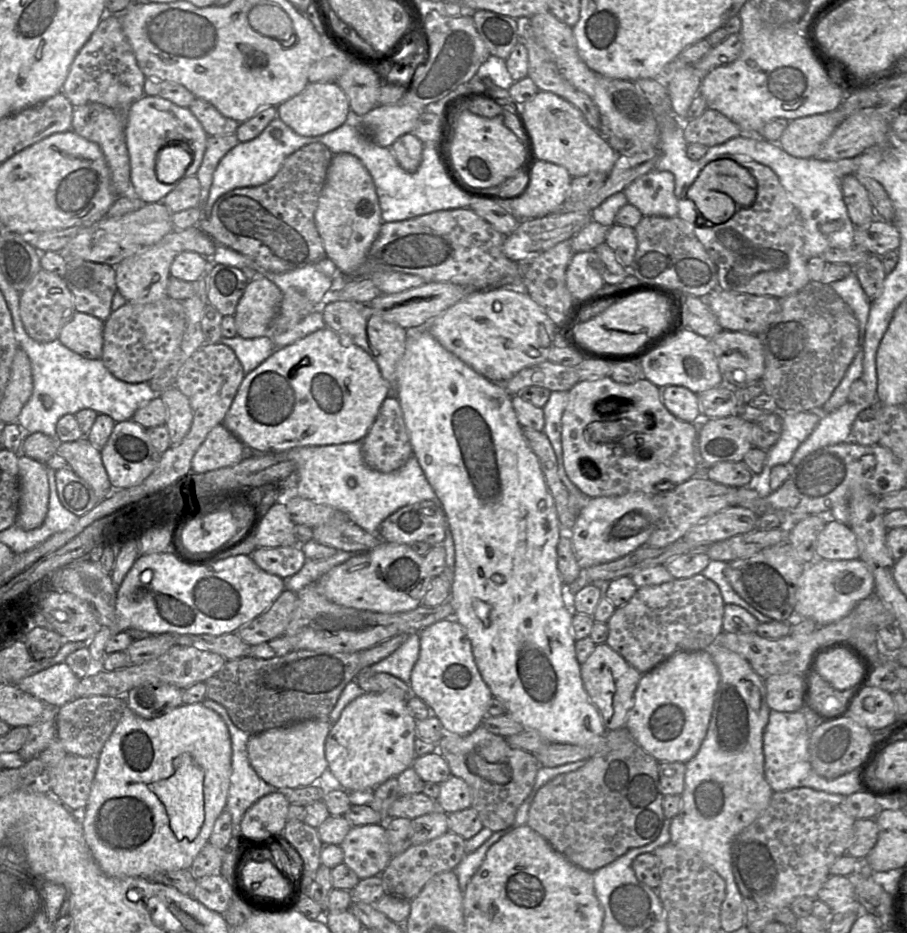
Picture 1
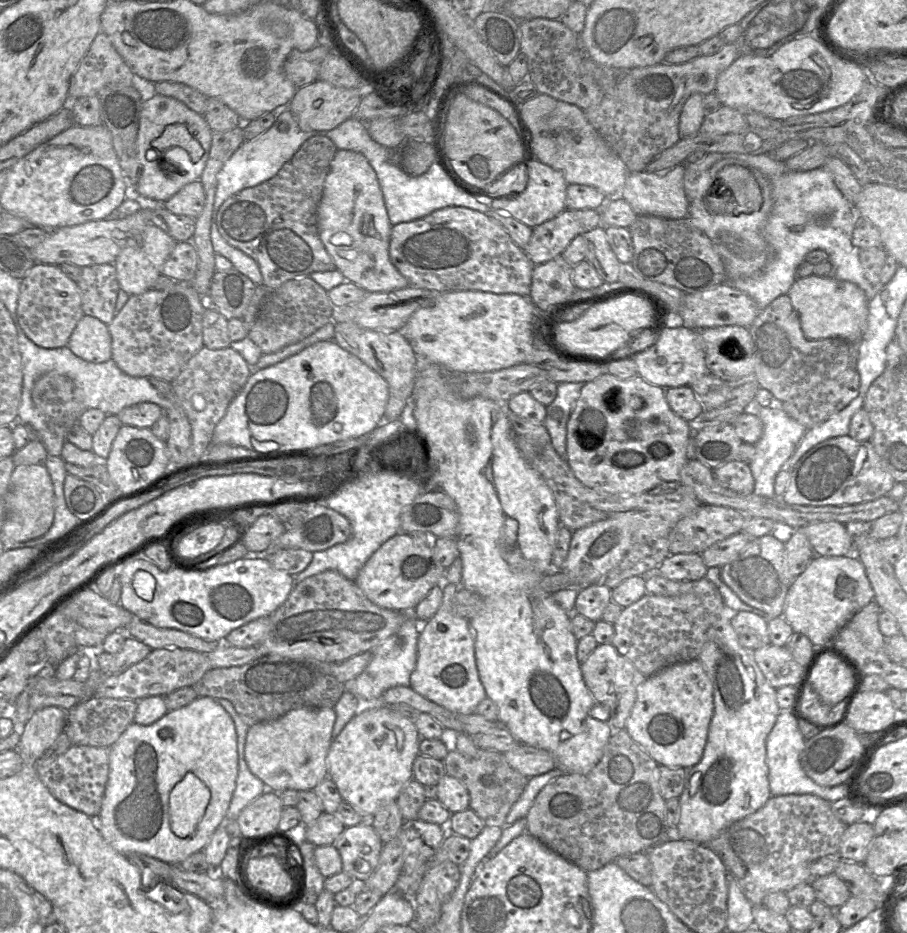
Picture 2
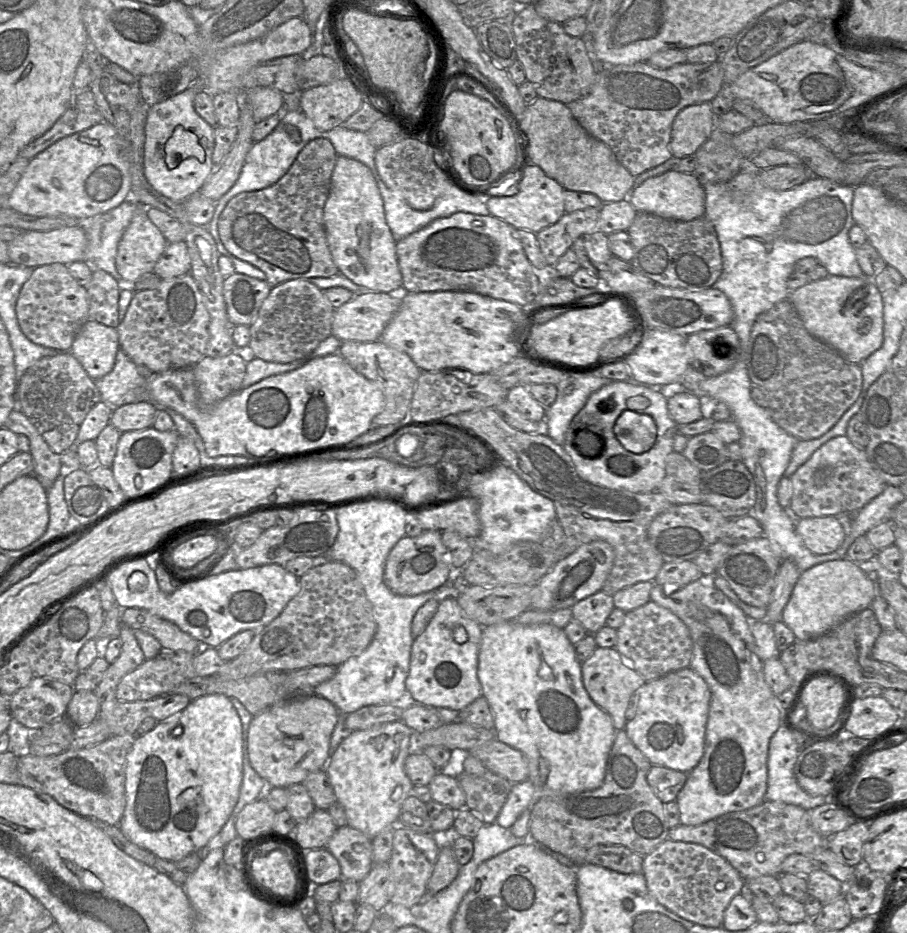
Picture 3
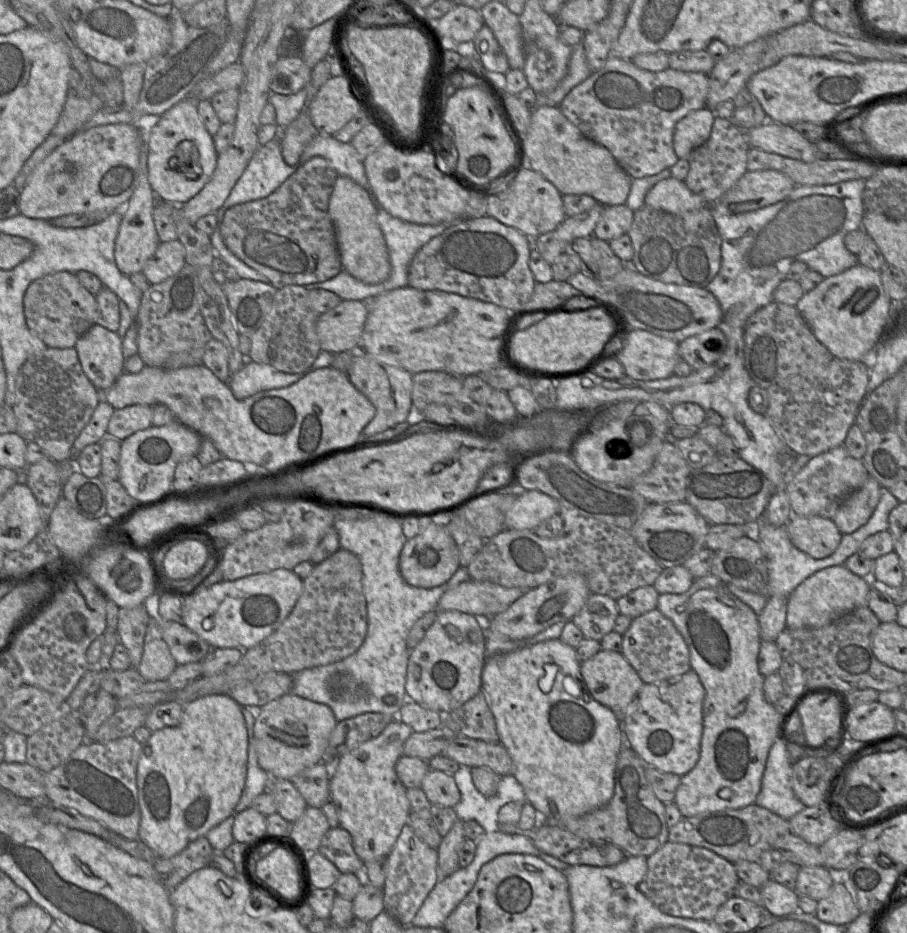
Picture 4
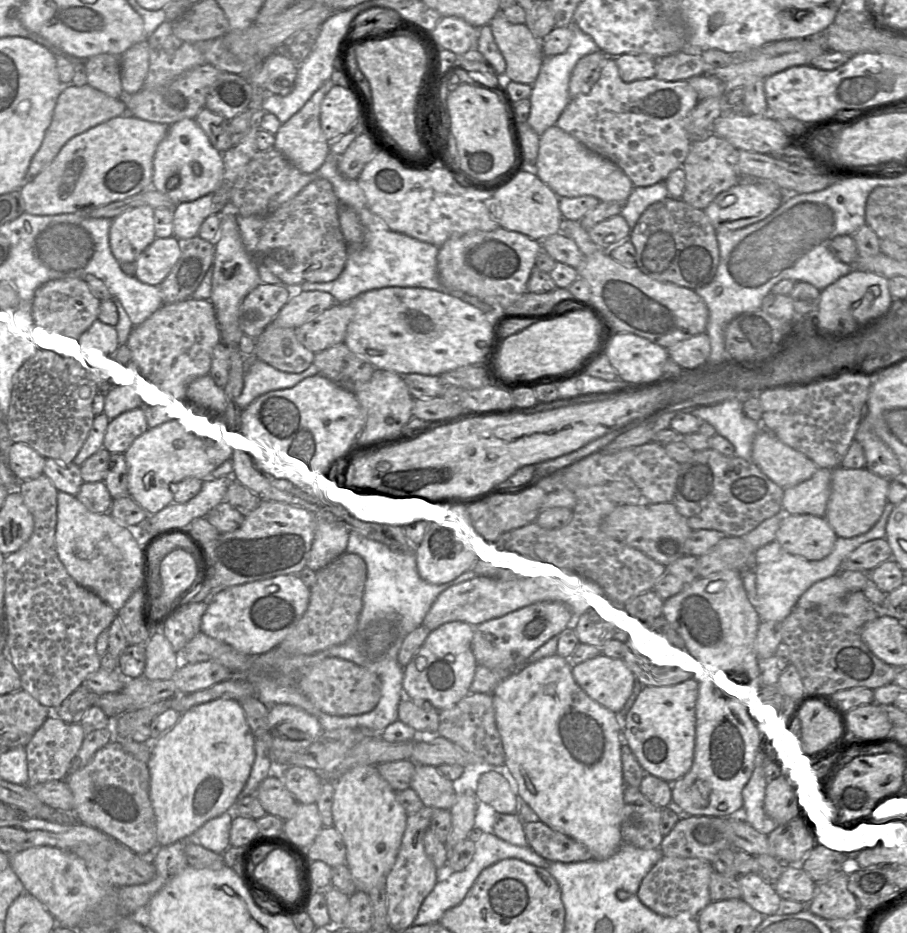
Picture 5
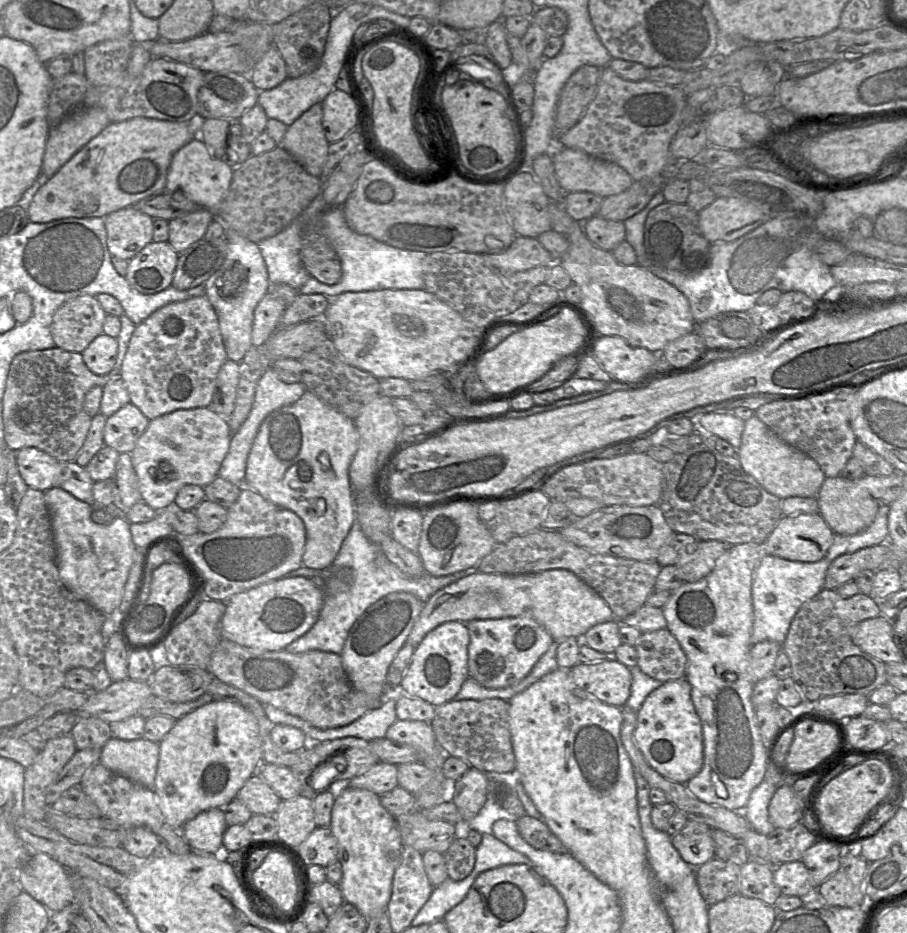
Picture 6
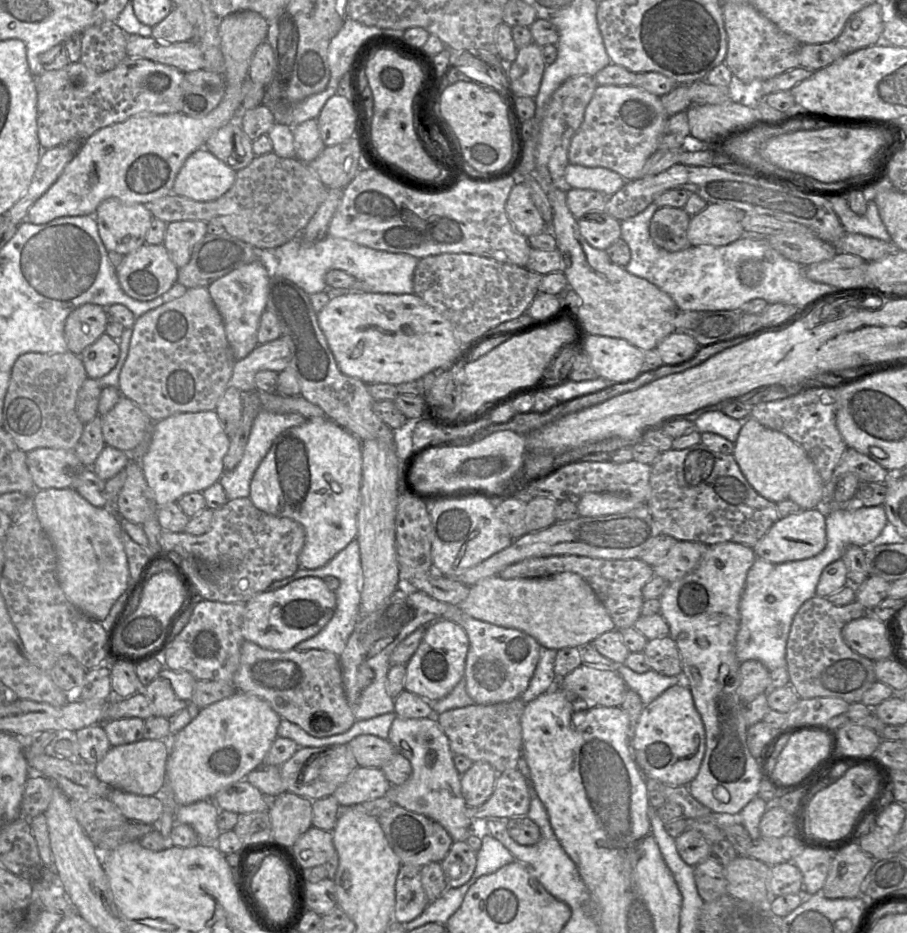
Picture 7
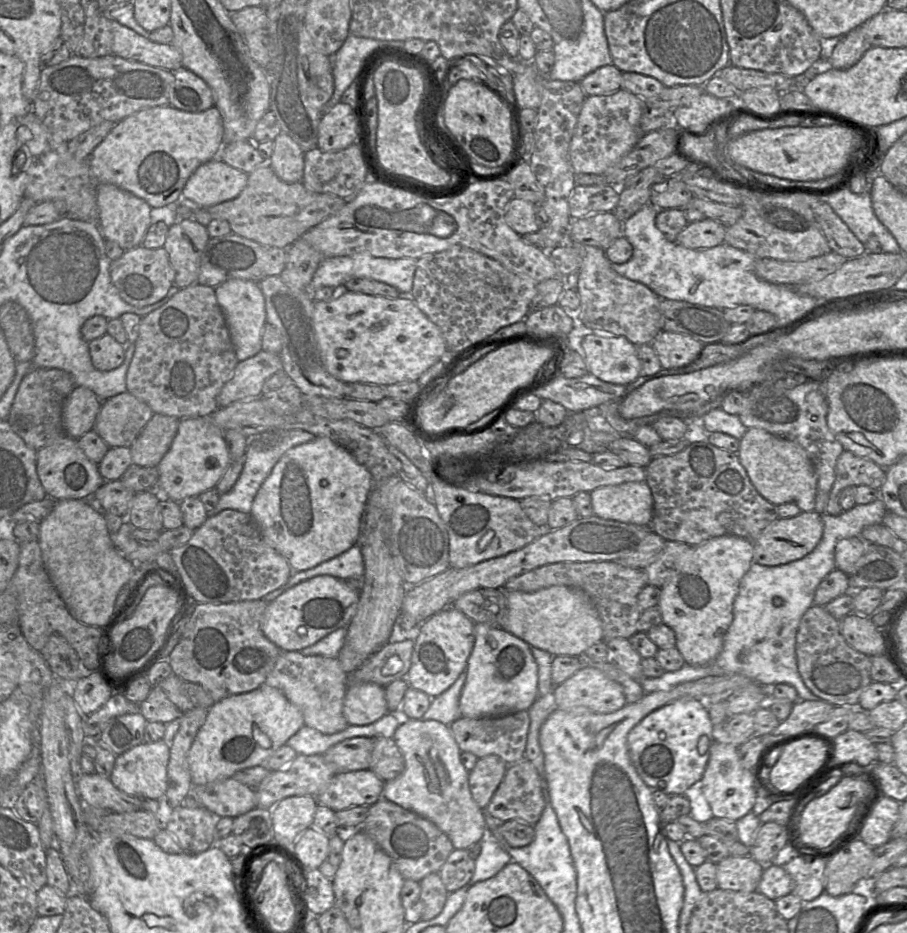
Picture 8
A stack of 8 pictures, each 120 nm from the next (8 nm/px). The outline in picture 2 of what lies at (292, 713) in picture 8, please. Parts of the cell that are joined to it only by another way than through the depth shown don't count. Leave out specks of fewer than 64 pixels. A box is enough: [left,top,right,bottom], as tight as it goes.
[96,697,238,865]

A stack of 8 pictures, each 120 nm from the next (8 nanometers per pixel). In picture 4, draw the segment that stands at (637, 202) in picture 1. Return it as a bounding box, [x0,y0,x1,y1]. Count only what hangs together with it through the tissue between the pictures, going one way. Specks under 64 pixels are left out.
[645,177,706,214]

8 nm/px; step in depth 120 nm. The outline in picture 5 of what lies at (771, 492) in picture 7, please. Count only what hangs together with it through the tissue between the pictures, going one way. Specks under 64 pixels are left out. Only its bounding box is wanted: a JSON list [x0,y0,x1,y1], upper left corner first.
[752,427,819,489]

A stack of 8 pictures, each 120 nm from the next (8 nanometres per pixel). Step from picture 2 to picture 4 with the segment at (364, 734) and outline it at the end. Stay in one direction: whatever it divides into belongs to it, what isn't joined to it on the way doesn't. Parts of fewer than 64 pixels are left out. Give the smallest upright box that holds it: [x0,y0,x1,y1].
[330,718,412,862]

